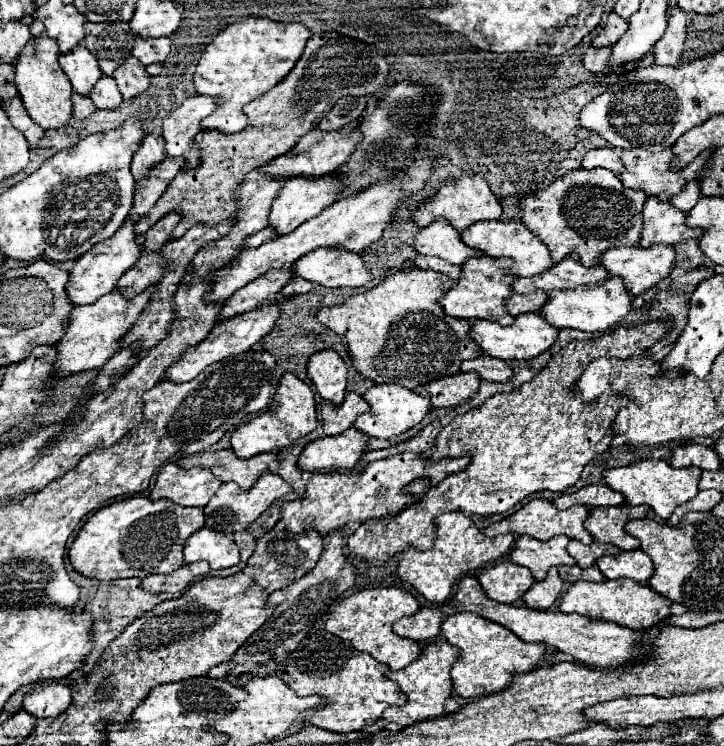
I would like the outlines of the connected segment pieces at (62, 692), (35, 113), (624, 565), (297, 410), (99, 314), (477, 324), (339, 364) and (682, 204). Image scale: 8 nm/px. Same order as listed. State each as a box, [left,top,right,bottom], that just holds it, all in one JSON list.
[[24,683,72,717],[16,35,72,129],[596,549,654,585],[230,373,318,459],[56,285,156,377],[470,313,560,361],[308,349,346,405],[670,181,700,213]]

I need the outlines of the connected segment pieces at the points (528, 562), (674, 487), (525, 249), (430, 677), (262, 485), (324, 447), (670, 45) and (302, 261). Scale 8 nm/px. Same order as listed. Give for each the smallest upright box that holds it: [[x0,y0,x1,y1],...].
[[510,535,576,581],[604,459,702,519],[462,221,554,277],[382,643,460,727],[204,473,294,533],[298,427,370,471],[654,5,686,67],[294,247,372,287]]

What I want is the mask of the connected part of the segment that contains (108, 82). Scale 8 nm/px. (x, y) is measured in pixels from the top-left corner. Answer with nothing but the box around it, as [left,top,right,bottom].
[90,75,124,109]

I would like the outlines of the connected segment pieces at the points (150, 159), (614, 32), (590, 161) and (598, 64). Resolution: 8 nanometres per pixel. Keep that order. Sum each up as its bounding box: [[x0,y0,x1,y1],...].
[[132,133,166,181],[600,11,628,41],[582,147,624,173],[584,47,614,75]]

